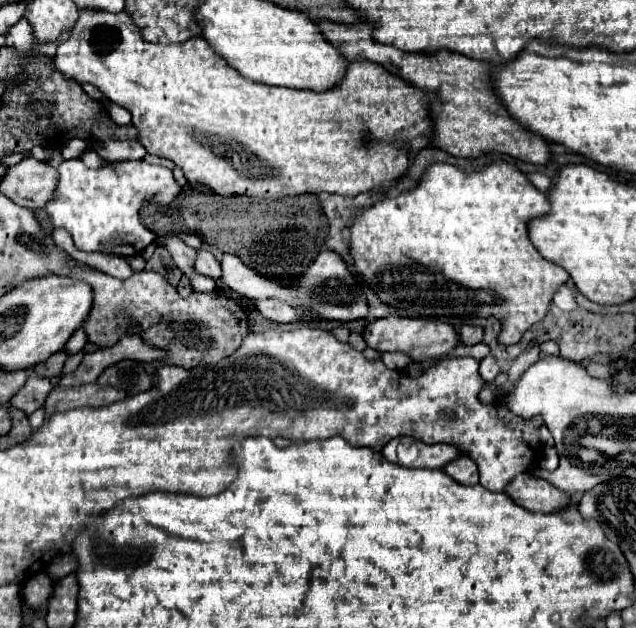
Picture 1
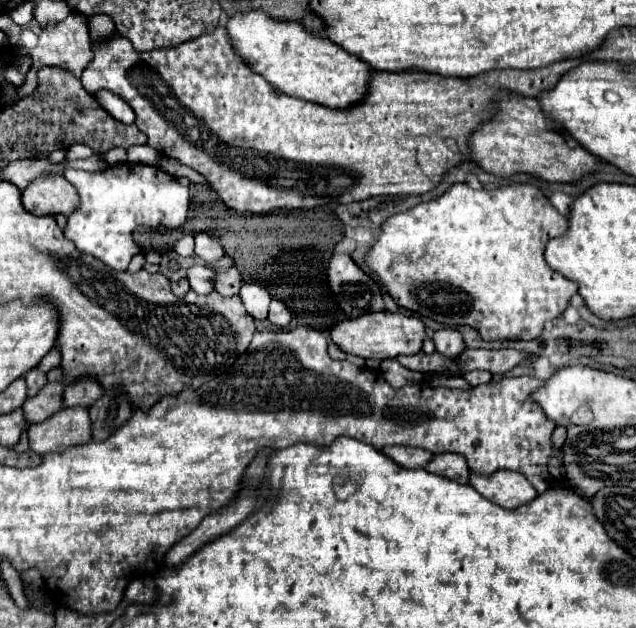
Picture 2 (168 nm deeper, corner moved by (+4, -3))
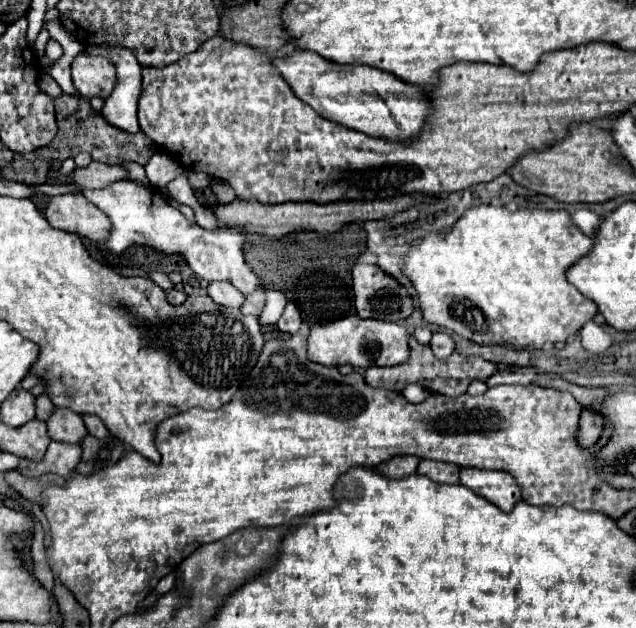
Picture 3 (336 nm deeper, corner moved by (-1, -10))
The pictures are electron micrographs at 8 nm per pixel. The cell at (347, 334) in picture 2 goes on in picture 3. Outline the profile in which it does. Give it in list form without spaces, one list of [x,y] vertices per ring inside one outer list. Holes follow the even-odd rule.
[[[347,316],[331,324],[313,326],[309,334],[309,356],[311,360],[325,366],[351,364],[357,368],[369,366],[395,366],[409,360],[411,334],[393,322],[383,320],[361,320],[357,316]]]

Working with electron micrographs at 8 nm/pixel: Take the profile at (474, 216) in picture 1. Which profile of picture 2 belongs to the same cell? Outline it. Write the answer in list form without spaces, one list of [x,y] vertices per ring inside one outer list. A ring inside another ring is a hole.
[[[456,183],[442,197],[432,199],[428,203],[420,203],[418,207],[414,207],[406,213],[398,213],[398,215],[392,215],[390,219],[386,219],[386,223],[382,225],[382,231],[378,235],[378,241],[374,243],[374,247],[370,249],[370,253],[366,257],[366,265],[374,271],[378,281],[386,287],[386,291],[394,297],[394,301],[398,305],[418,313],[420,317],[430,317],[430,319],[434,319],[438,323],[444,323],[444,325],[468,325],[468,327],[476,329],[482,335],[484,341],[510,341],[510,339],[532,341],[532,339],[540,337],[540,333],[544,329],[544,323],[552,321],[552,319],[558,319],[564,313],[564,309],[570,305],[570,299],[578,293],[578,287],[572,281],[568,281],[566,277],[558,275],[554,269],[550,269],[550,265],[544,259],[546,243],[554,237],[562,237],[562,233],[566,233],[566,229],[568,229],[568,217],[560,215],[552,207],[548,197],[540,189],[536,189],[528,183],[498,187],[498,189],[492,189],[492,191],[472,189],[464,183]]]

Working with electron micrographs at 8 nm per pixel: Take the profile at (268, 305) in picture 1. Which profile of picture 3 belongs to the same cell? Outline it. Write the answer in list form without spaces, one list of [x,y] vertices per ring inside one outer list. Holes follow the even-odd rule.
[[[289,302],[277,322],[277,328],[281,332],[289,332],[289,334],[295,334],[299,328],[301,328],[301,316],[299,316],[299,310],[295,308],[293,302]]]

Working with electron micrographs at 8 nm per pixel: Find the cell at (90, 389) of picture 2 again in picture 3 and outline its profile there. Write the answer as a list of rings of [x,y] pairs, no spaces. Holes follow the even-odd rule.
[[[81,414],[81,418],[83,418],[83,422],[85,422],[89,434],[93,434],[93,436],[97,436],[97,438],[107,438],[107,436],[109,436],[109,430],[105,428],[103,420],[99,420],[99,416]]]

